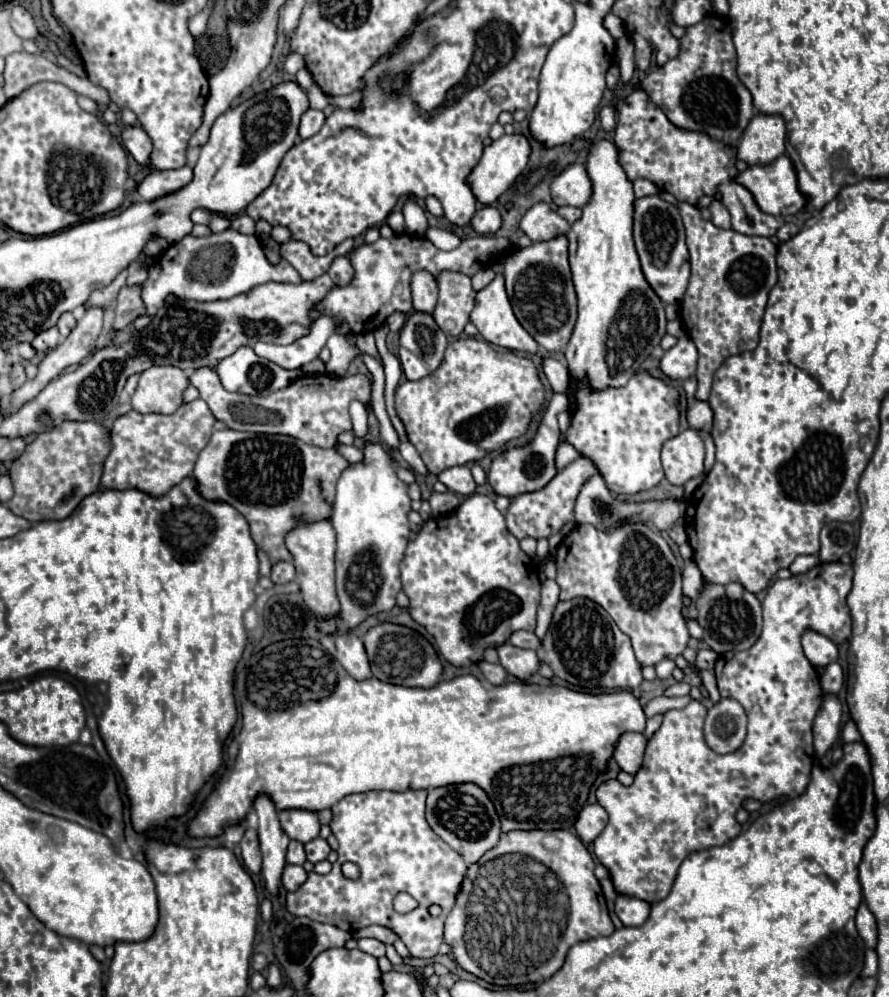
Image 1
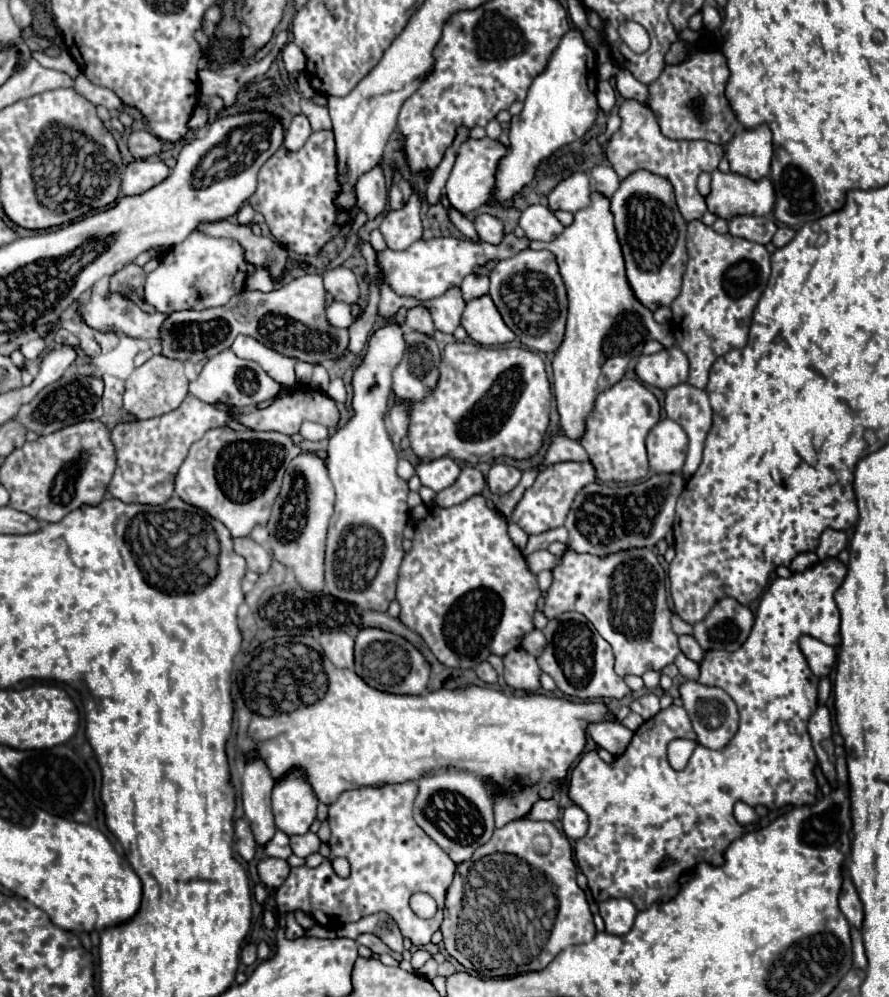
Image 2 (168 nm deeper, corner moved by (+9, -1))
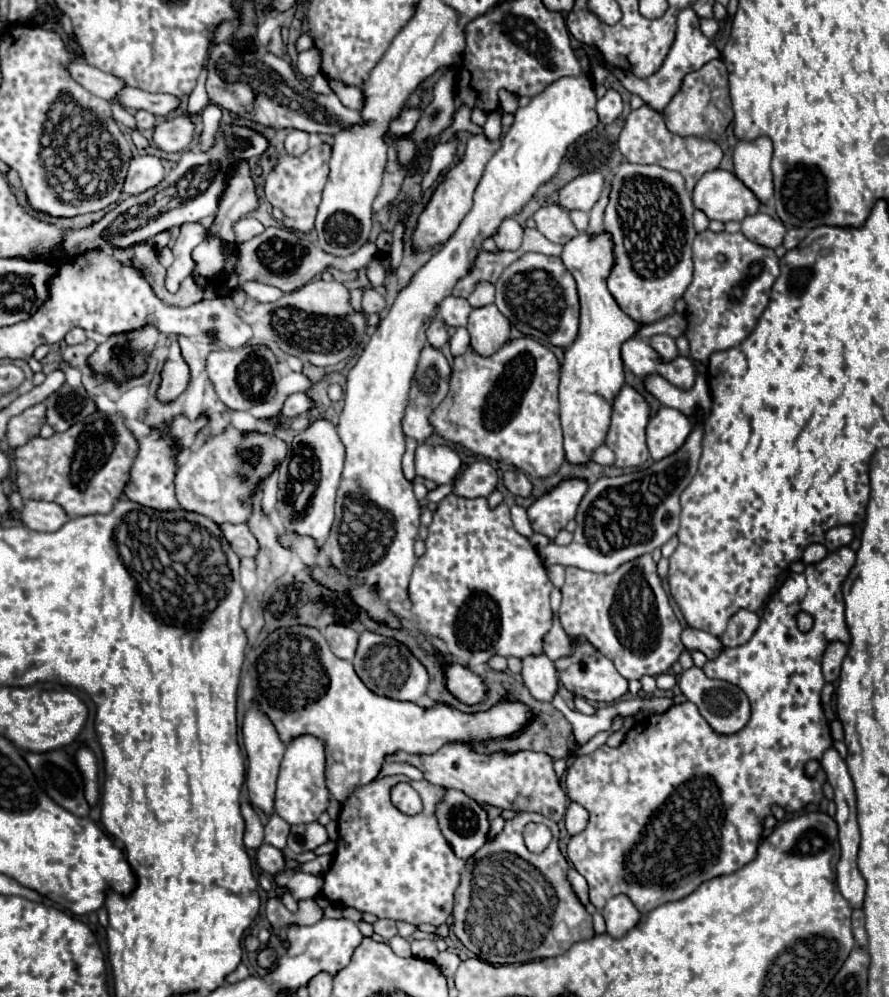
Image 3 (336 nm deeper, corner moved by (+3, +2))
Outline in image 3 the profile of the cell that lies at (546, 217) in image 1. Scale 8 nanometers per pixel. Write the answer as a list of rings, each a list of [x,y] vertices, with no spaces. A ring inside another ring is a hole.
[[[545,205],[541,207],[535,215],[533,215],[537,229],[553,243],[561,243],[565,245],[569,239],[573,239],[573,235],[577,235],[579,231],[573,227],[569,215],[565,209],[561,209],[559,205]]]

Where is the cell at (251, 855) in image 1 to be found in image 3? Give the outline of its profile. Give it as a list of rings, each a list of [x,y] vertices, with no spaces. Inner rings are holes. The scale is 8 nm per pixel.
[[[249,803],[241,805],[241,815],[245,819],[245,837],[243,843],[247,849],[259,849],[263,845],[263,825],[257,813]]]

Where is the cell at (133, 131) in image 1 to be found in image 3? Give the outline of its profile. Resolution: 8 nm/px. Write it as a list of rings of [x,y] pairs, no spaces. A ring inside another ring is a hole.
[[[187,115],[167,119],[153,129],[153,143],[165,153],[183,151],[193,139],[193,123]]]

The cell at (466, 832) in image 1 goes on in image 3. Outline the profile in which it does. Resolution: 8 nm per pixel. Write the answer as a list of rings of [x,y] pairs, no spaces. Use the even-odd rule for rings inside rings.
[[[445,789],[445,795],[441,797],[441,801],[437,803],[437,821],[439,821],[439,829],[443,833],[443,837],[447,839],[447,843],[453,847],[455,855],[461,859],[469,859],[473,857],[489,839],[489,815],[483,809],[483,805],[479,805],[475,799],[471,799],[469,795],[465,795],[459,789]]]

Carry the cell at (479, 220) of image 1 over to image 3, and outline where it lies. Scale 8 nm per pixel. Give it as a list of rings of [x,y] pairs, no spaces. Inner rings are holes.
[[[509,217],[499,225],[497,233],[493,235],[493,241],[501,251],[515,251],[521,245],[521,237],[523,237],[521,225]]]

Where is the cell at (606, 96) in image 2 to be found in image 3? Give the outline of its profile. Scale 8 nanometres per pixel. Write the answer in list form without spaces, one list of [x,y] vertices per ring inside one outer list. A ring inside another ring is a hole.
[[[609,89],[599,101],[597,101],[597,115],[601,123],[613,123],[623,111],[621,95],[615,89]]]

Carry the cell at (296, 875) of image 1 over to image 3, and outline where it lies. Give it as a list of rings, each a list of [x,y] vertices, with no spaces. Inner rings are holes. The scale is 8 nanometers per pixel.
[[[261,845],[257,851],[257,865],[269,873],[271,877],[279,875],[281,871],[285,871],[285,855],[281,849],[269,847],[269,845]]]

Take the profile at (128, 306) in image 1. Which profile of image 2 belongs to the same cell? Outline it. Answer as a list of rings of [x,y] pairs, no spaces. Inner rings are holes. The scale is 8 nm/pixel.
[[[127,264],[123,270],[115,272],[111,276],[111,290],[113,292],[123,292],[129,300],[133,300],[135,304],[139,304],[145,312],[153,312],[155,308],[151,304],[145,302],[143,298],[143,284],[145,284],[145,270],[137,264]]]

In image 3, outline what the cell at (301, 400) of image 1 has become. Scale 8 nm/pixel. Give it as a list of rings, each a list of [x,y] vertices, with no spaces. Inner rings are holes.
[[[297,393],[297,395],[289,395],[289,399],[285,401],[285,405],[281,409],[281,415],[287,417],[287,419],[295,419],[295,417],[299,417],[301,413],[305,413],[305,411],[309,411],[313,407],[315,407],[315,403],[313,403],[313,399],[309,395]]]

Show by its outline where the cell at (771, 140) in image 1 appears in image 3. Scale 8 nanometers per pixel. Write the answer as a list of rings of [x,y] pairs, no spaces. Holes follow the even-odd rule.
[[[769,137],[739,141],[733,151],[735,175],[757,195],[761,203],[767,203],[773,197],[771,155],[773,143]]]

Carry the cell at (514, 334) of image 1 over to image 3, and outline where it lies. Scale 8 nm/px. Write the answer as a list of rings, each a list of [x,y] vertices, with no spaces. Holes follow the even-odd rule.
[[[491,303],[469,313],[467,331],[471,335],[471,347],[479,355],[493,355],[493,351],[503,347],[509,339],[511,325],[501,311],[497,311],[497,305]]]

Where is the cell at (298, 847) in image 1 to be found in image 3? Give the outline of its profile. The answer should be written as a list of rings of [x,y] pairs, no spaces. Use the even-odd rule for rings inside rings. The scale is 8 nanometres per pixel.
[[[271,815],[269,823],[265,825],[265,843],[277,847],[277,849],[285,849],[287,847],[287,837],[289,837],[289,829],[291,825],[285,823],[279,815]]]

